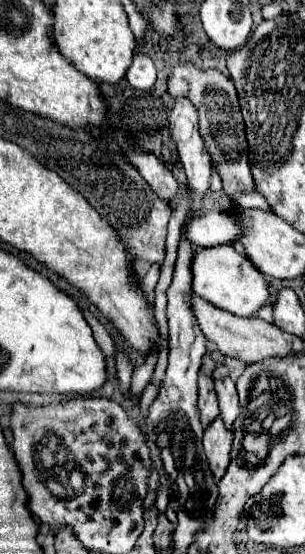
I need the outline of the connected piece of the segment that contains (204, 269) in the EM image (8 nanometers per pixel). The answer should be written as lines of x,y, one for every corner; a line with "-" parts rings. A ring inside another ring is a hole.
217,245
197,249
193,259
193,291
219,309
239,317
253,317
269,299
269,281
245,255
237,253
231,245

